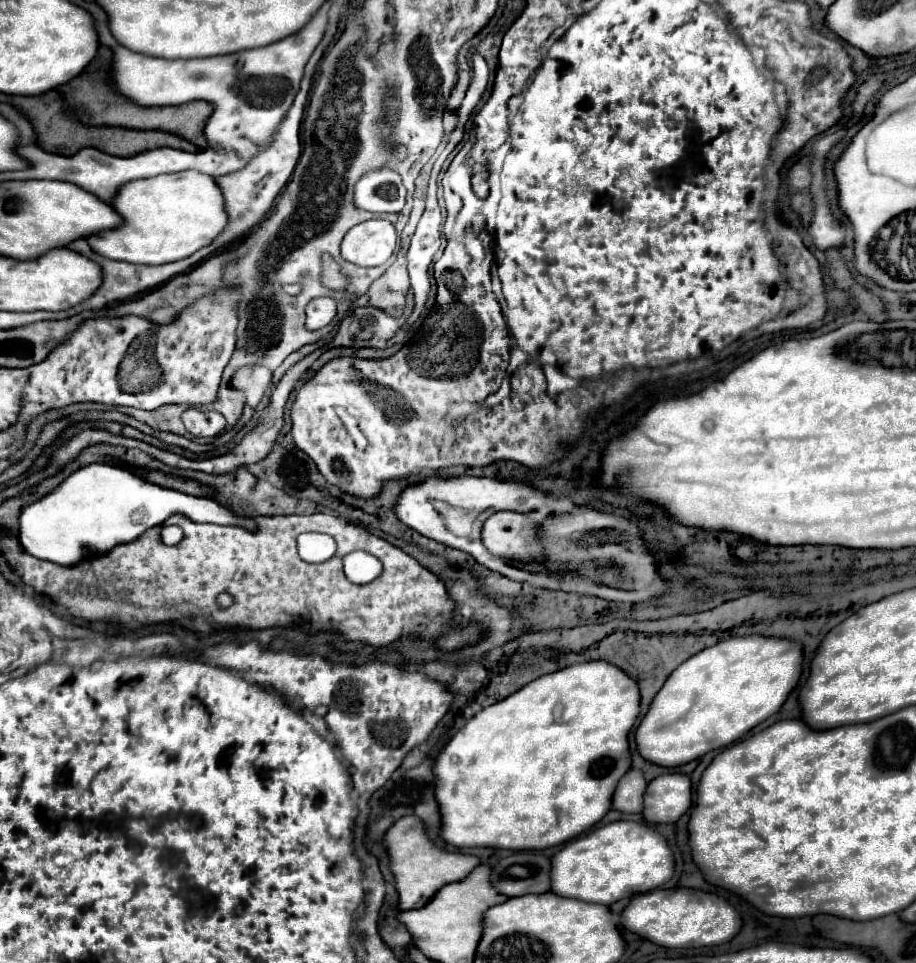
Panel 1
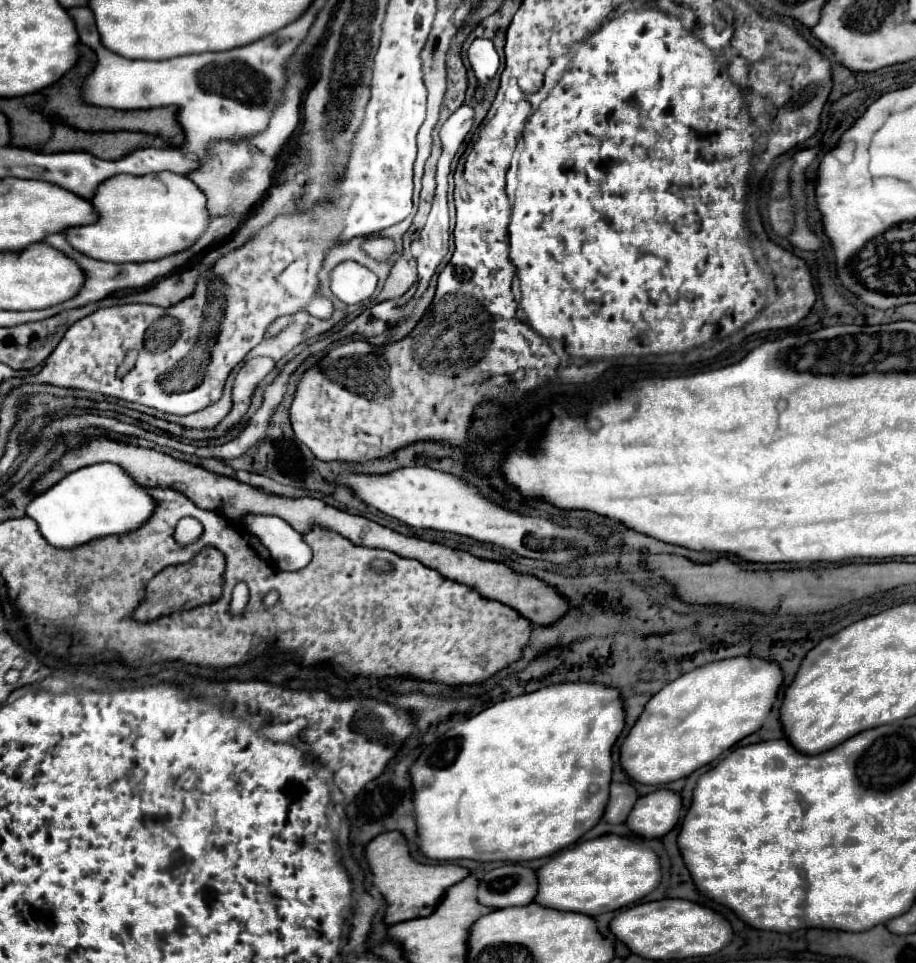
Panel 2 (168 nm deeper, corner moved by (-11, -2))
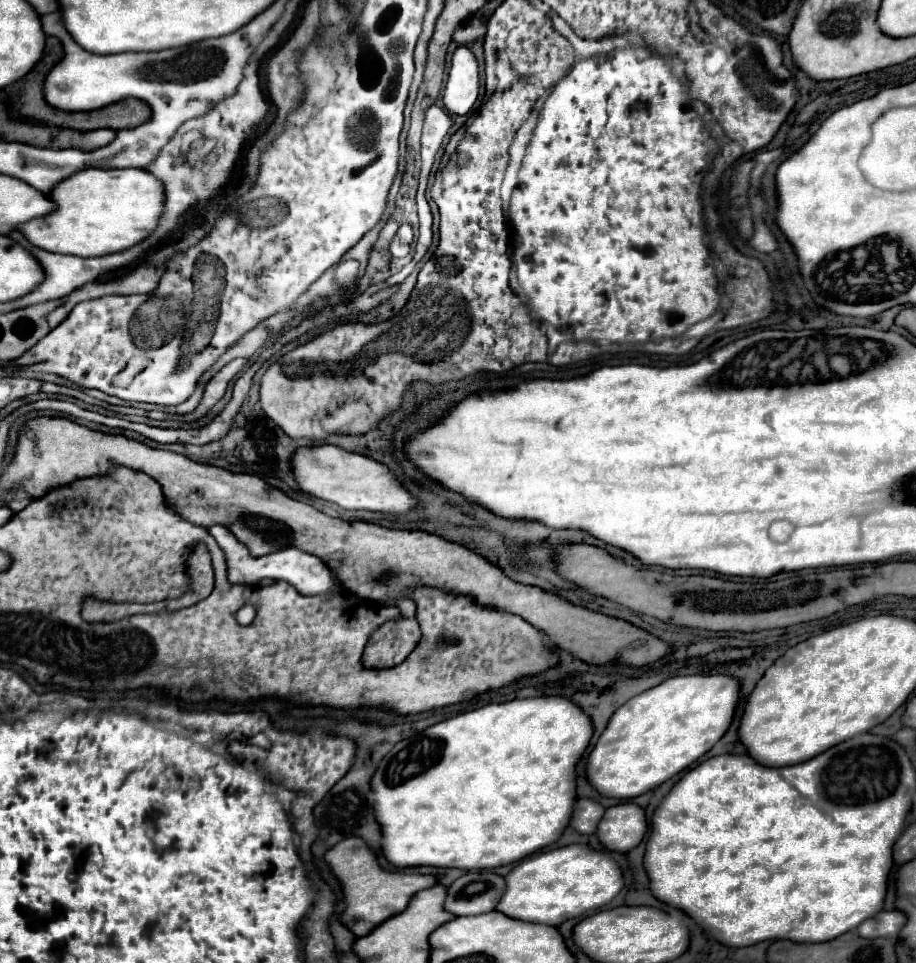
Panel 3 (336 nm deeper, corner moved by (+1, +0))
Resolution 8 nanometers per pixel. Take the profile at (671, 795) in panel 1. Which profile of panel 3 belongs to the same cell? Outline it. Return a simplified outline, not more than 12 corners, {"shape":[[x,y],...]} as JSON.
{"shape":[[636,803],[606,809],[598,839],[610,851],[630,851],[648,831]]}

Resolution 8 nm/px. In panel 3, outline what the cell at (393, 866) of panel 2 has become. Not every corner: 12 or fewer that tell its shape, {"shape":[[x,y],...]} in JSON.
{"shape":[[348,837],[326,863],[358,937],[406,911],[434,875],[386,871],[368,843]]}

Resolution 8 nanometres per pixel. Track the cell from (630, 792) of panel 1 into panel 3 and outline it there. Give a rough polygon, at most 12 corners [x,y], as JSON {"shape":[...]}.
{"shape":[[578,799],[572,827],[594,833],[604,807],[594,799]]}

